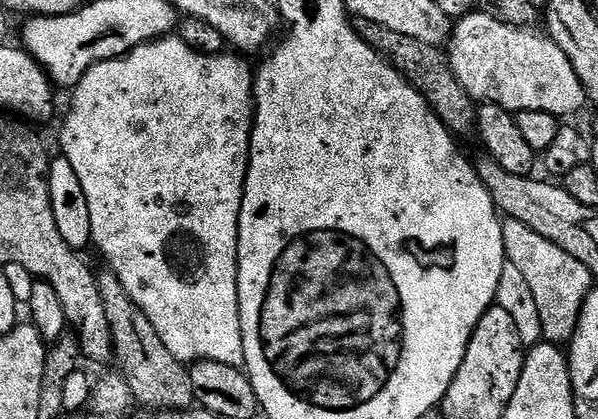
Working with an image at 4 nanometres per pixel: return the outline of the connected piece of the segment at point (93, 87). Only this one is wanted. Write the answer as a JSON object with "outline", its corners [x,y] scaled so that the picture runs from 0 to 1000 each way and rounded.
{"outline":[[[281,86],[276,91],[261,91],[256,100],[246,100],[241,110],[232,110],[226,119],[216,122],[202,138],[191,138],[181,148],[164,148],[156,162],[149,162],[142,172],[137,191],[122,208],[125,224],[119,234],[119,265],[112,272],[112,284],[105,291],[105,313],[99,320],[99,348],[104,375],[115,382],[115,391],[122,391],[122,403],[129,408],[129,430],[135,430],[135,451],[142,458],[142,477],[149,477],[149,535],[152,537],[152,573],[159,592],[166,592],[172,604],[172,616],[181,625],[184,652],[196,659],[196,668],[202,668],[202,678],[209,687],[209,697],[216,697],[216,706],[229,726],[229,735],[236,735],[236,745],[242,745],[242,754],[249,754],[249,773],[256,773],[256,783],[263,783],[263,802],[269,802],[269,811],[276,811],[276,831],[283,831],[283,840],[289,840],[289,850],[296,850],[296,859],[308,869],[321,864],[361,864],[363,869],[383,869],[385,874],[406,874],[406,852],[410,850],[410,831],[406,828],[406,804],[403,802],[403,754],[400,752],[400,690],[396,687],[396,649],[400,647],[400,518],[403,516],[403,487],[406,484],[406,461],[410,458],[410,430],[413,427],[413,403],[416,401],[416,372],[420,370],[420,308],[426,294],[426,191],[423,167],[418,167],[405,136],[395,134],[386,124],[370,129],[338,129],[323,115],[316,115],[316,105],[309,105],[296,86]]]}

